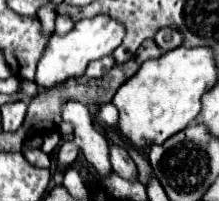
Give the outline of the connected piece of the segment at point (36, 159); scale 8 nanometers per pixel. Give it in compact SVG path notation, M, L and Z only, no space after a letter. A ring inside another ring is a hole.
M24 149L24 155L36 167L50 167L50 157L42 149Z

